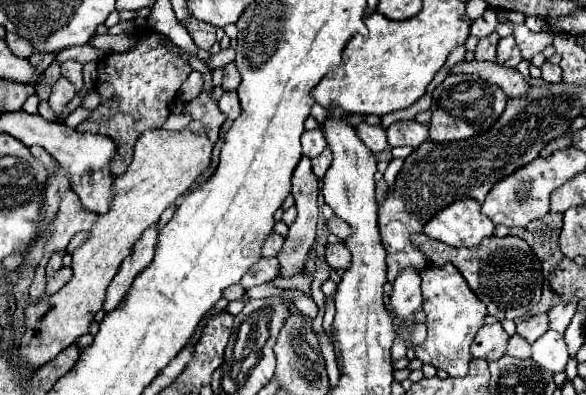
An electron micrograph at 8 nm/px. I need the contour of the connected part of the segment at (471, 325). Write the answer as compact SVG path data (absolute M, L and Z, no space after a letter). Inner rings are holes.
M445 263L443 267L427 267L421 271L421 293L423 293L423 313L427 325L425 343L415 347L415 355L423 363L431 363L435 369L445 369L453 377L465 377L467 365L471 361L469 345L475 333L483 327L487 315L485 305L469 289L467 281L461 277L455 265Z

